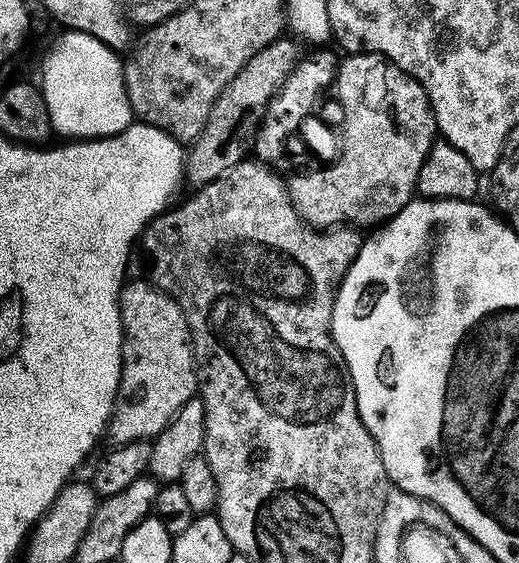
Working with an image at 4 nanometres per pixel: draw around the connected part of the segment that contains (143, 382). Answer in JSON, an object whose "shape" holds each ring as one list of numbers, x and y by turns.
{"shape":[[147,280,129,281,120,291,120,322,124,324,120,391,106,430,107,440,112,440,113,446,152,441,171,423,174,415,178,415,180,408,198,393,198,361,192,348,192,335,178,302]]}

